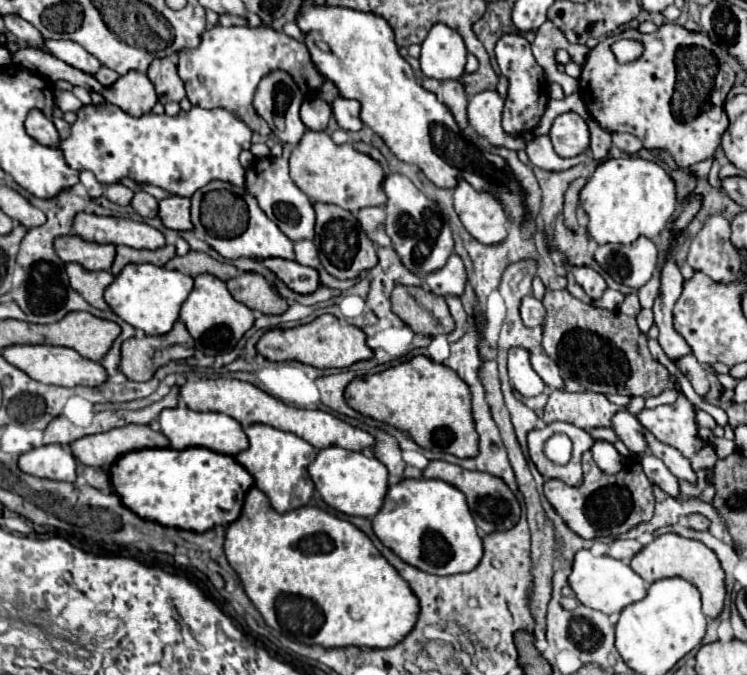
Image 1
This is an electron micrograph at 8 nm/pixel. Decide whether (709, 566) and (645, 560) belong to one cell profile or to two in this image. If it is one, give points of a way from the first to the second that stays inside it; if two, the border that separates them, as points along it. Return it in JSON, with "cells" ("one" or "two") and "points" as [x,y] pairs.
{"cells":"one","points":[[677,562]]}

